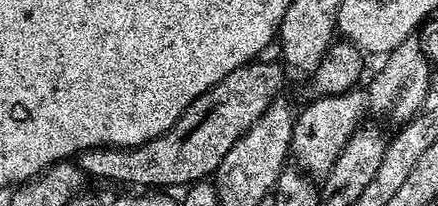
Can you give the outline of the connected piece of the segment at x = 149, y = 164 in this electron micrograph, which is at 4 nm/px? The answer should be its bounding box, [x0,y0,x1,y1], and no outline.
[76,61,287,189]

